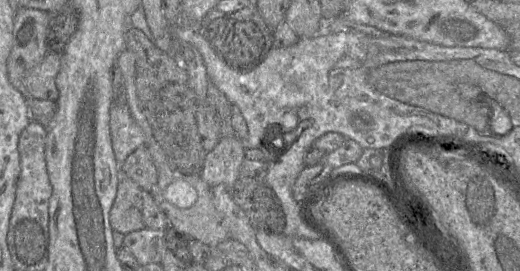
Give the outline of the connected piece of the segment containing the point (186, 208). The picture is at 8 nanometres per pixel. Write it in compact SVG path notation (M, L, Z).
M125 48L119 54L116 64L120 68L123 76L128 108L135 122L143 130L145 135L145 145L147 146L157 169L158 180L156 187L151 194L155 202L166 215L169 227L183 234L187 238L200 241L209 247L213 247L228 239L228 227L223 215L214 205L211 187L200 175L184 175L174 169L170 165L164 151L154 139L151 126L139 106L136 95L135 55Z

